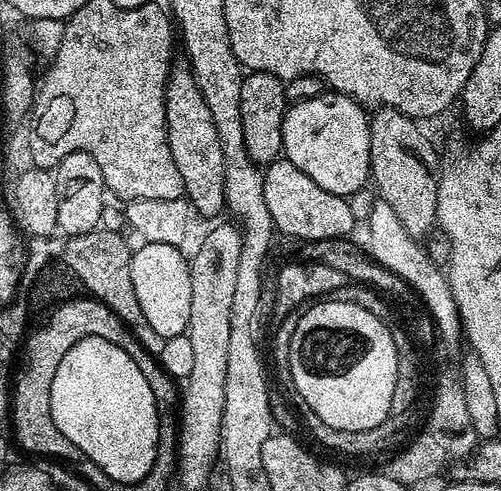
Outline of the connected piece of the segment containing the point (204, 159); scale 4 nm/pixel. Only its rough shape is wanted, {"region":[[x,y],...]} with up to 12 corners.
{"region":[[190,65],[167,78],[167,141],[200,216],[223,212],[224,151]]}

